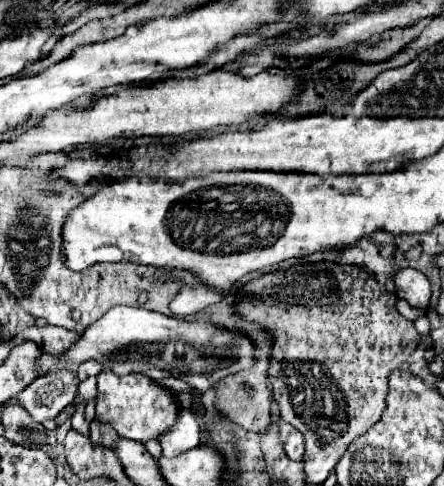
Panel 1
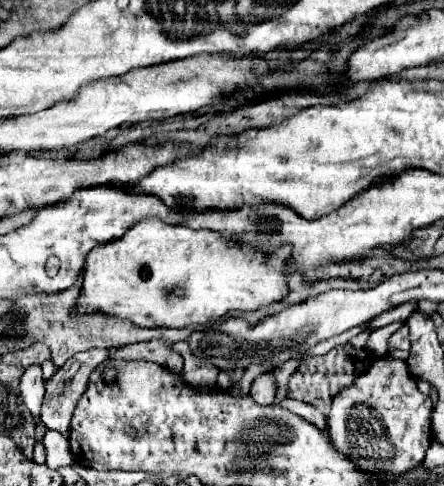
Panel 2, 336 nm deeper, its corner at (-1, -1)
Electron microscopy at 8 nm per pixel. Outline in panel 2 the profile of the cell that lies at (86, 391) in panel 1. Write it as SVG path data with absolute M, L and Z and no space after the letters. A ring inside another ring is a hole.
M48 430L44 436L44 448L46 448L46 466L52 470L58 470L62 466L72 464L72 454L70 454L70 442L56 430Z

